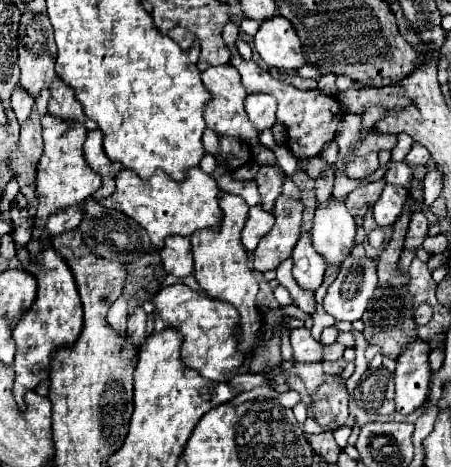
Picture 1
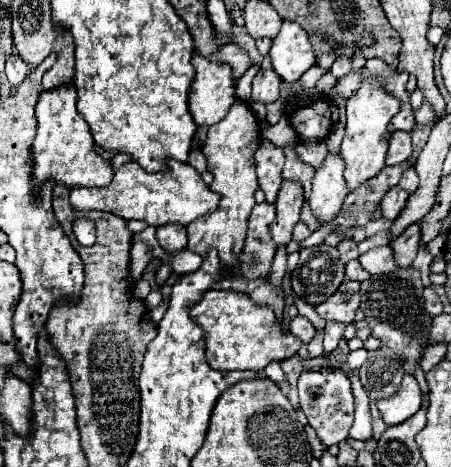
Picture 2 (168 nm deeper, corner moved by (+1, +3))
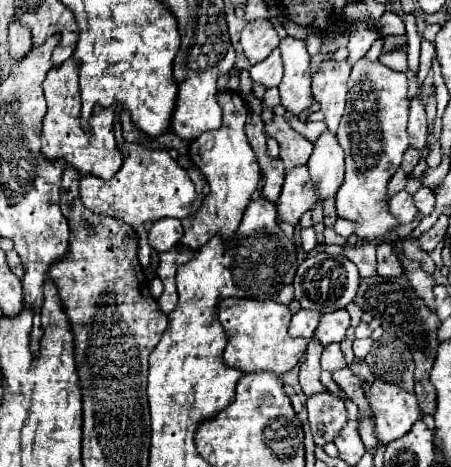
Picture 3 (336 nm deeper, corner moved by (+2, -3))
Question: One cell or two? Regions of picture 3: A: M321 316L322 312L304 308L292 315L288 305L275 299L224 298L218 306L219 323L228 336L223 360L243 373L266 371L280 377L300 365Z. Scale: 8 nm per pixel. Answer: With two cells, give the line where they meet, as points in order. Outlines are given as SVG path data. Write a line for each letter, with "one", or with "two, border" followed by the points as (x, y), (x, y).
A: two, border (292, 315), (287, 331), (292, 336), (301, 336), (308, 339)

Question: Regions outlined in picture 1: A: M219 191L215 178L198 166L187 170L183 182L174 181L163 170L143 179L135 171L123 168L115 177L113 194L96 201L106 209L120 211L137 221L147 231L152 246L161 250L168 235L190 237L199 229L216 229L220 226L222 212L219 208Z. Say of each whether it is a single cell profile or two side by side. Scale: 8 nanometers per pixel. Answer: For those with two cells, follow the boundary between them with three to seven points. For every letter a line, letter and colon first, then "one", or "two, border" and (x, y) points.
A: one

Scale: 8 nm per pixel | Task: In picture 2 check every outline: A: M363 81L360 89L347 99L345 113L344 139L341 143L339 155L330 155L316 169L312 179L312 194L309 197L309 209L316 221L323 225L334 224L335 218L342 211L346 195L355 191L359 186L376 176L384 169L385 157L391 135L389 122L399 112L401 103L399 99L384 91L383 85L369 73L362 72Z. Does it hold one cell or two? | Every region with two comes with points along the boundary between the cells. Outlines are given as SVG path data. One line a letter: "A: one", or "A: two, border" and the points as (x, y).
A: two, border (340, 154), (344, 165), (342, 175), (349, 190)

